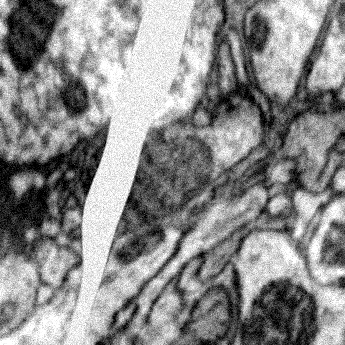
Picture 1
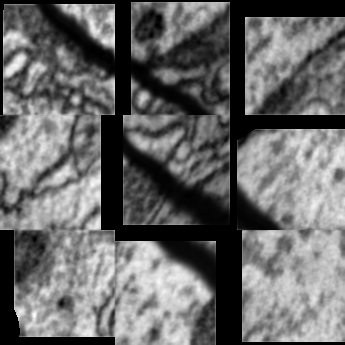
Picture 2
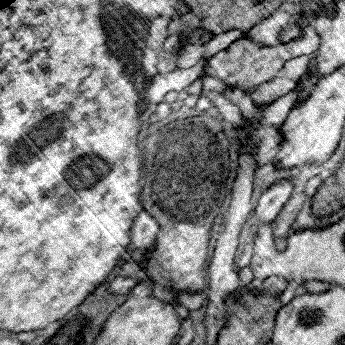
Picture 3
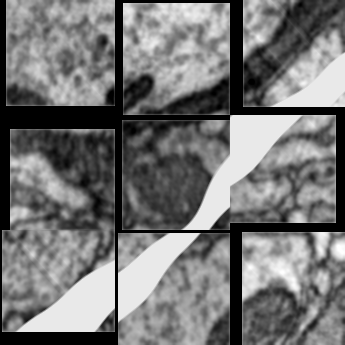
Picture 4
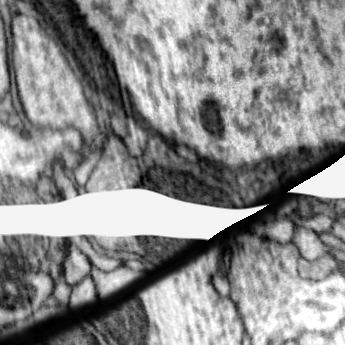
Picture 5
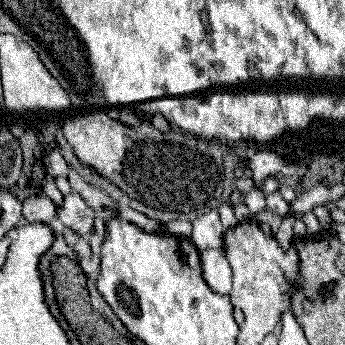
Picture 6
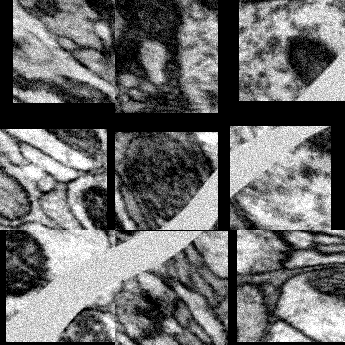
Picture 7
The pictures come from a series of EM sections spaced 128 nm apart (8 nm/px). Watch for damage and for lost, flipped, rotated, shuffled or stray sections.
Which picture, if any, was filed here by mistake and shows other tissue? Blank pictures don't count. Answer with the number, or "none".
none

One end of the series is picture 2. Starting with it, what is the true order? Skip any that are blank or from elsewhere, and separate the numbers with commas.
2, 4, 5, 6, 3, 1, 7

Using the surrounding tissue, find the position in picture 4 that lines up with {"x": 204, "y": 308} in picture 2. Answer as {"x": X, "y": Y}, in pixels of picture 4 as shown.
{"x": 220, "y": 322}

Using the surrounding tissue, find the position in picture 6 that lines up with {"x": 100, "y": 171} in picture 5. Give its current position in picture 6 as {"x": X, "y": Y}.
{"x": 84, "y": 147}

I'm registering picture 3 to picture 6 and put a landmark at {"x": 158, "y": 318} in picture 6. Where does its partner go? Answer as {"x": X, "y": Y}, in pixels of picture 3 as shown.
{"x": 329, "y": 126}

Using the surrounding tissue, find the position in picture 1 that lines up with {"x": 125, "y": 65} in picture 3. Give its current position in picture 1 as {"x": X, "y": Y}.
{"x": 12, "y": 166}

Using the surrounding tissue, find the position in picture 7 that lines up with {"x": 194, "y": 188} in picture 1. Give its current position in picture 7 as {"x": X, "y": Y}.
{"x": 142, "y": 204}

